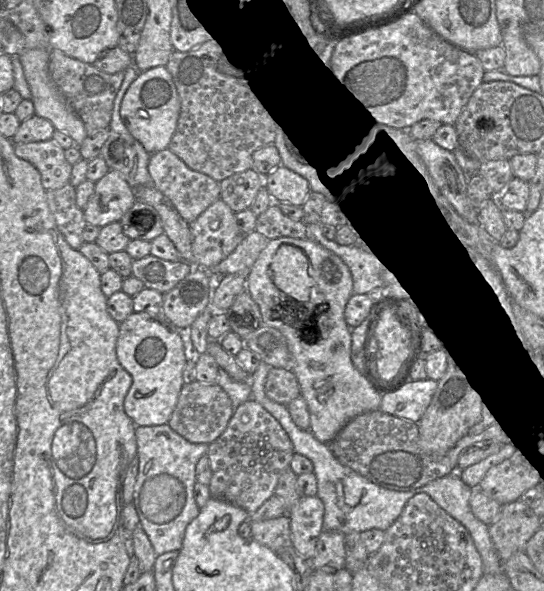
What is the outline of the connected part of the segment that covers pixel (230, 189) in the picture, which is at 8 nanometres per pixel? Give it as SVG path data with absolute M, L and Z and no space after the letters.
M253 169L235 173L220 182L220 199L228 205L234 213L248 209L258 191L264 187L264 177L265 176L261 176Z

